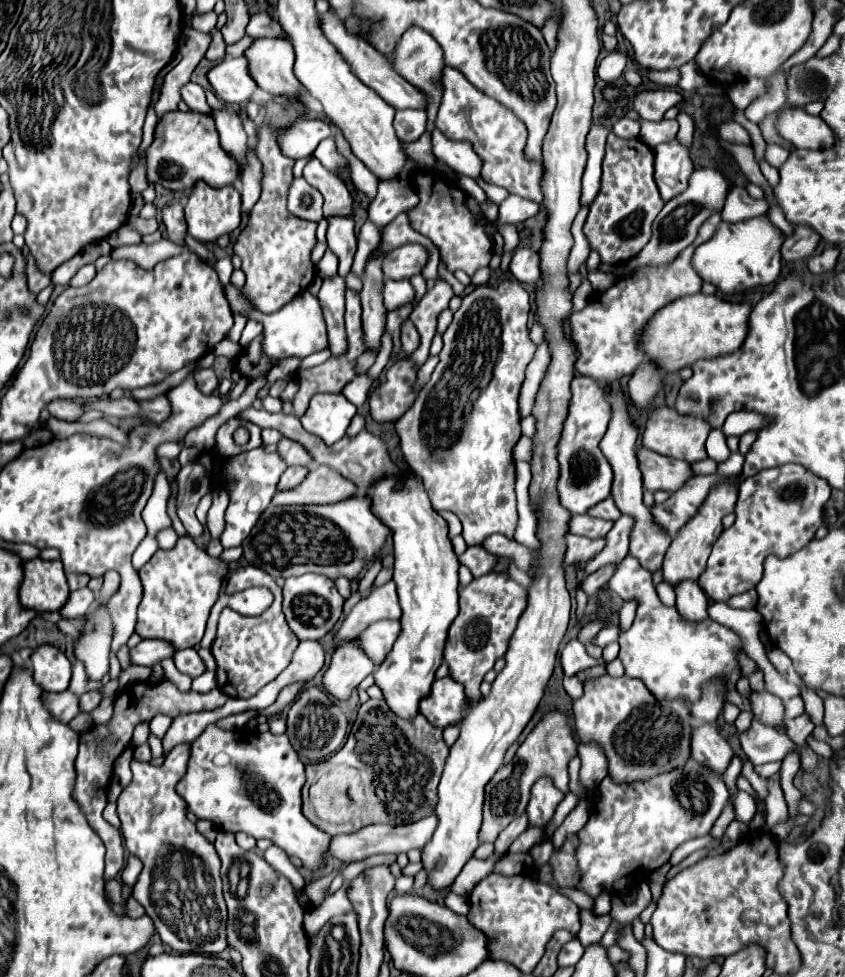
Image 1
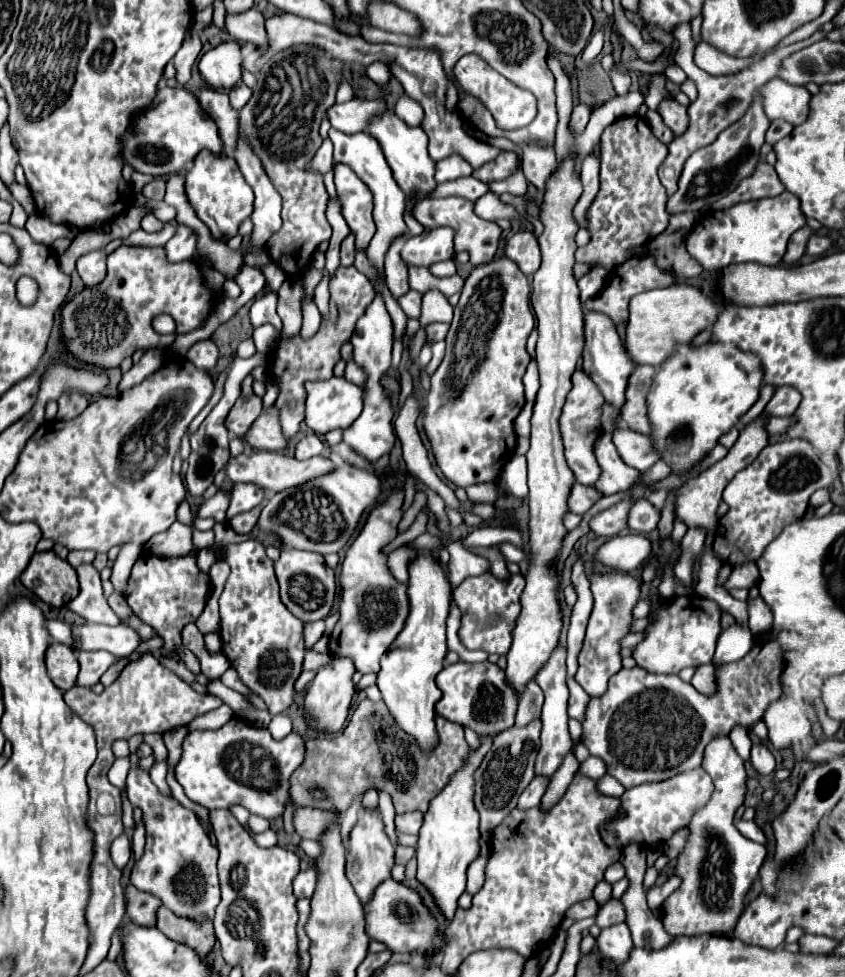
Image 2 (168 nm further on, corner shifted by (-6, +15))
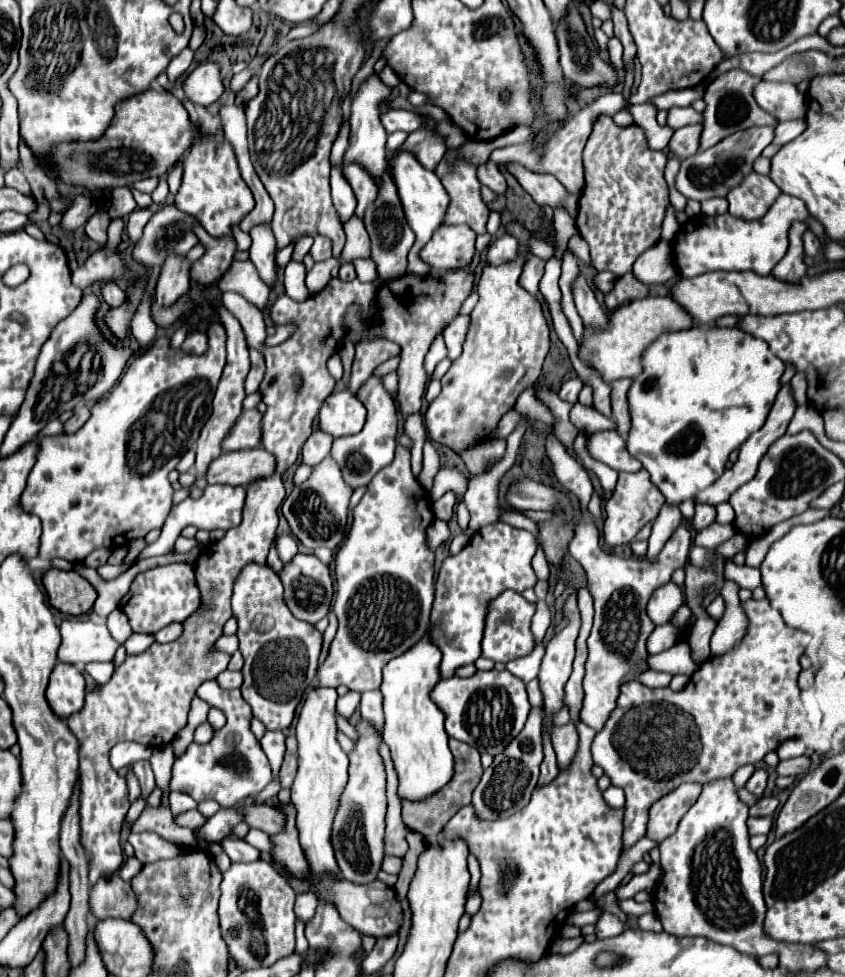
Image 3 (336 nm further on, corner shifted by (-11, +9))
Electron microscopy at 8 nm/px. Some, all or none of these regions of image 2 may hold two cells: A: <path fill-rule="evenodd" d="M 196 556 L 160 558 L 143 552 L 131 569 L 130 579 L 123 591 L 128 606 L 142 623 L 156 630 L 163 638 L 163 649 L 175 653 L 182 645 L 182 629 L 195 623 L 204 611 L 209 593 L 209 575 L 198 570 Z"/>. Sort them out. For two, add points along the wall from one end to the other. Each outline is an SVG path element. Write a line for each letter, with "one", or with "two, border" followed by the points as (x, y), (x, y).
A: one

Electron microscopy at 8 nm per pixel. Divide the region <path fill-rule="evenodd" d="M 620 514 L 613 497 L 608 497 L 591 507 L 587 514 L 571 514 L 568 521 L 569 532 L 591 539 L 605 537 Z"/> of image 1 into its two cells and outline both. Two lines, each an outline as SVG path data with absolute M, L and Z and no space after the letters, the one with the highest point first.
M611 496L600 501L595 507L591 507L591 510L589 510L587 514L598 519L616 522L616 520L620 518L621 512L618 507L616 507L616 503L614 503L614 499Z
M571 514L568 521L570 533L591 539L605 537L612 526L612 521L591 517L588 514Z

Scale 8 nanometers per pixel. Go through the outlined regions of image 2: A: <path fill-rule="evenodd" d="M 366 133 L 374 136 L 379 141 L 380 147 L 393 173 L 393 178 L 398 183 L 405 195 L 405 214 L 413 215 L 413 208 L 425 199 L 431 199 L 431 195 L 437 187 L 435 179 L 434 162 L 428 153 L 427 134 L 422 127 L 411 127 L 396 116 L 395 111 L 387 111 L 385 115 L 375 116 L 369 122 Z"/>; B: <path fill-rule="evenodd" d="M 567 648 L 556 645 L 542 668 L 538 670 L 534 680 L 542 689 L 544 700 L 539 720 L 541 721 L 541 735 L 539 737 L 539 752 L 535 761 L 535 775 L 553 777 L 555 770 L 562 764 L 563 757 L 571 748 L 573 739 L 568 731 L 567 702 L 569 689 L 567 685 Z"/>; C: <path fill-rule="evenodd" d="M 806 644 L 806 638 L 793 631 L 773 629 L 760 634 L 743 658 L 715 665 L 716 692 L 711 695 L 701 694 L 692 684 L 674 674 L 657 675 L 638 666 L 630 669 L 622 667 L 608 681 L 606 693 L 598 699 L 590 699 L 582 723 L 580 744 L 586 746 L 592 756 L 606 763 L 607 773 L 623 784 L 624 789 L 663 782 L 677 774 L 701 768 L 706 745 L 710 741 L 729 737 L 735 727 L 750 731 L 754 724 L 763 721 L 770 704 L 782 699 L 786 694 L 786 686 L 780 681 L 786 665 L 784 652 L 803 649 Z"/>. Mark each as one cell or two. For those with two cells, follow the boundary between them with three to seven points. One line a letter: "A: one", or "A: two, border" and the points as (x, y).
A: one
B: one
C: one

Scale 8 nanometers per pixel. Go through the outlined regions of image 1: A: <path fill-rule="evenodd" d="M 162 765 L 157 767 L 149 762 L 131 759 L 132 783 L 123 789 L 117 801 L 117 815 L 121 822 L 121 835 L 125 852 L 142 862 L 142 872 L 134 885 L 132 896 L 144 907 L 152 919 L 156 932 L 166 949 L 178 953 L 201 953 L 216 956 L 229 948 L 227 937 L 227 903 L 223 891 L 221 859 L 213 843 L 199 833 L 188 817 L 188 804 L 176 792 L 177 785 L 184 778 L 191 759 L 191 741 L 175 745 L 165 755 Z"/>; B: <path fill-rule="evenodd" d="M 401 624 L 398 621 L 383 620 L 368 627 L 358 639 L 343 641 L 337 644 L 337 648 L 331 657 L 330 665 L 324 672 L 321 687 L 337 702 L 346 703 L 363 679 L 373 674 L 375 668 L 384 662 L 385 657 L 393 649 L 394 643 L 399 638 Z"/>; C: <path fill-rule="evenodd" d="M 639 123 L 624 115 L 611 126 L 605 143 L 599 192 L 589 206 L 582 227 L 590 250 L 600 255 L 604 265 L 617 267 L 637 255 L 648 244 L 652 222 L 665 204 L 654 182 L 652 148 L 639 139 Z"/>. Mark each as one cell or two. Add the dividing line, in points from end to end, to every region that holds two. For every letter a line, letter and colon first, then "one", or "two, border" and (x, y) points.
A: one
B: two, border (358, 639), (358, 643), (377, 665)
C: two, border (611, 132), (622, 138), (638, 136)

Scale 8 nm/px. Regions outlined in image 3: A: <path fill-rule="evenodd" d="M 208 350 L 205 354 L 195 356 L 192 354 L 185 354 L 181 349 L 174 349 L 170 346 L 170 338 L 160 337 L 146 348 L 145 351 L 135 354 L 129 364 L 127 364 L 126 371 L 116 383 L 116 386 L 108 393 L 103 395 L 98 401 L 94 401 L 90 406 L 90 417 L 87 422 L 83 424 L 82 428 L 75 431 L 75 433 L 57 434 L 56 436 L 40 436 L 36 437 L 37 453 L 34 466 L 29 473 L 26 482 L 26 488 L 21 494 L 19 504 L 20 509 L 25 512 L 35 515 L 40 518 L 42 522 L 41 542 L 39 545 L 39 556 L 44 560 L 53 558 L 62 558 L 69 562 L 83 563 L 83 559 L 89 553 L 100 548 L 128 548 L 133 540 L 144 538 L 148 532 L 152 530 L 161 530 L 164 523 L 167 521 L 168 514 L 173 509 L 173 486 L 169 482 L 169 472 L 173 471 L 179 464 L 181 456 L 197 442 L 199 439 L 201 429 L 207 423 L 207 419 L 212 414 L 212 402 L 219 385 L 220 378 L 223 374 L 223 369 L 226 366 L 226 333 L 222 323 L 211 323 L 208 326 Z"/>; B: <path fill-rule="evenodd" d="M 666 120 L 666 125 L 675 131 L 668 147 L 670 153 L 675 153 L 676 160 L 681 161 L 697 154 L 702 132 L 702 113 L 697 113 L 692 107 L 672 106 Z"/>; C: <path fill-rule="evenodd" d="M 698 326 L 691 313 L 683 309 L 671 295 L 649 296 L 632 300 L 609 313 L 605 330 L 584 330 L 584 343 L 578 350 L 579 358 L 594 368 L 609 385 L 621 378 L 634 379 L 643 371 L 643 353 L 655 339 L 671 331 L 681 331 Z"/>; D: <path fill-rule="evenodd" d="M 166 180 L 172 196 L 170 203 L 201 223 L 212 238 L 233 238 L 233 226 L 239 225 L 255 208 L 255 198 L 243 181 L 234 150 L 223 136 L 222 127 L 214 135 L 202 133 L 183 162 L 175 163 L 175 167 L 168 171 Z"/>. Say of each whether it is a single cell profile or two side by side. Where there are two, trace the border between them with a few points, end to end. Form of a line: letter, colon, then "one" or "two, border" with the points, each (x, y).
A: one
B: two, border (701, 123), (693, 122), (674, 130)
C: one
D: two, border (182, 162), (181, 183), (172, 197)

